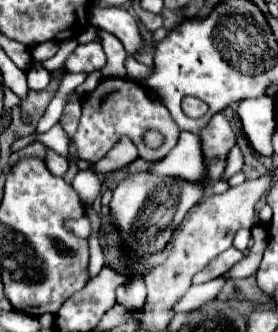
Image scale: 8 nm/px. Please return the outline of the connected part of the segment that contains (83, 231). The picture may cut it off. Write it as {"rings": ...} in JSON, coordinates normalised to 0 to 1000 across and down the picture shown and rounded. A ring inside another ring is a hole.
{"rings":[[[299,648],[299,654],[277,660],[277,666],[248,666],[248,684],[255,684],[255,696],[263,696],[277,714],[291,714],[291,720],[320,720],[327,702],[335,702],[335,684],[327,684],[327,666],[320,666],[313,648]]]}

